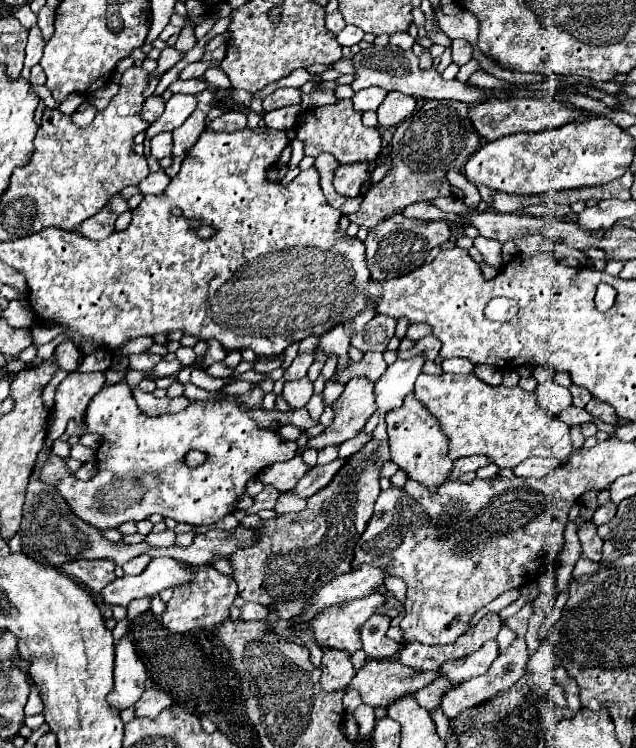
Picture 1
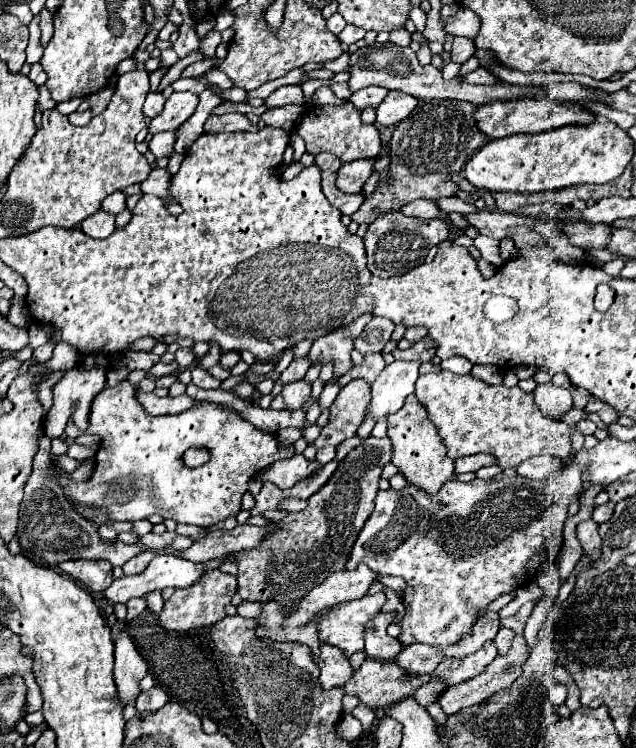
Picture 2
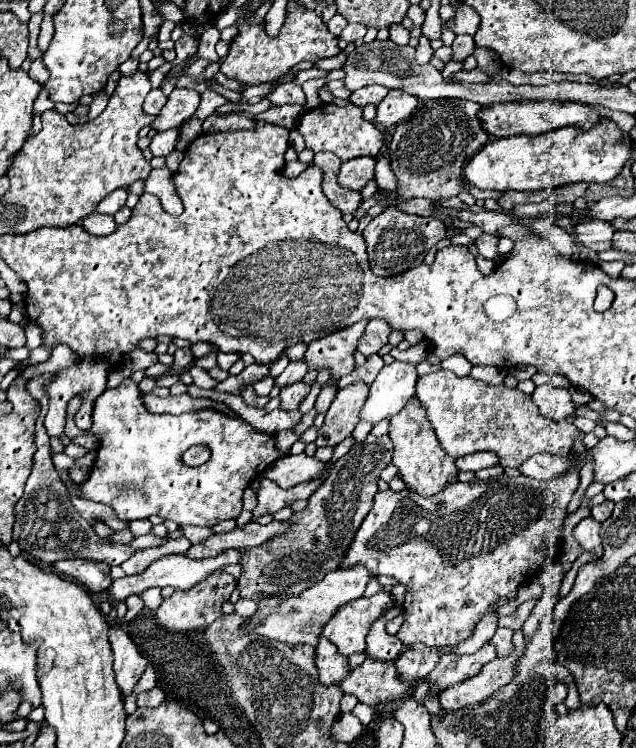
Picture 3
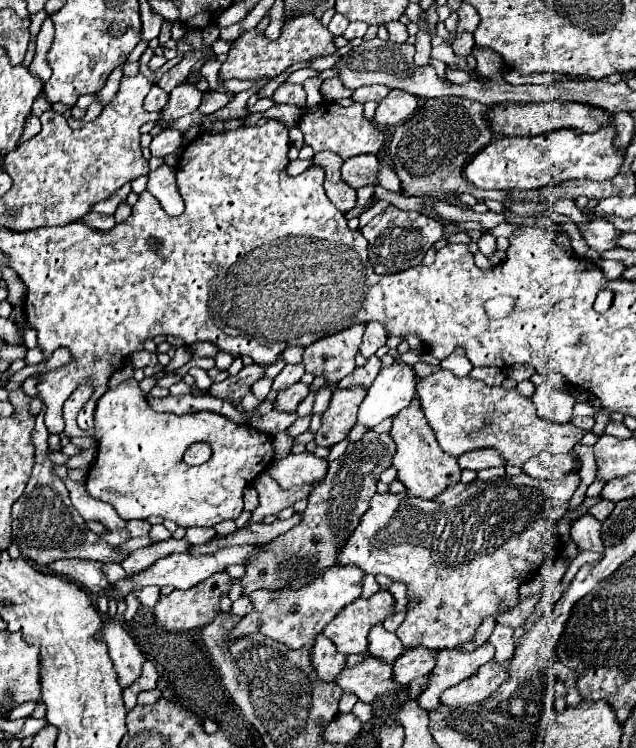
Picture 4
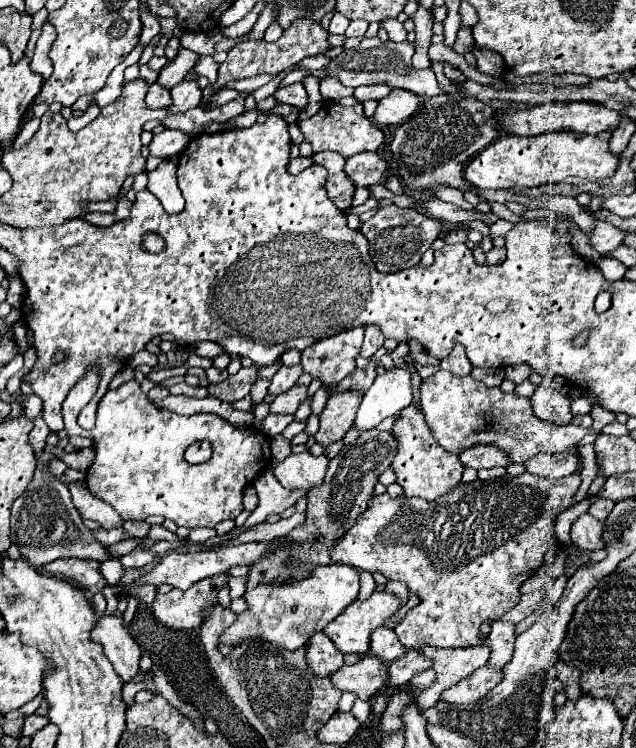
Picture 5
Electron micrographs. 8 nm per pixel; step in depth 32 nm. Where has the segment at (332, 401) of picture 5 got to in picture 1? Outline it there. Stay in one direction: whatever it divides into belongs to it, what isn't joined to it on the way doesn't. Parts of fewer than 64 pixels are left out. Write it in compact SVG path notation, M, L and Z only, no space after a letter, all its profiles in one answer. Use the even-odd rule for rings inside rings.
M352 378L344 392L338 396L338 400L332 404L334 420L328 428L324 428L322 434L308 440L308 448L322 450L324 446L338 446L344 440L356 436L366 420L370 418L374 408L374 396L372 396L372 382L364 378Z

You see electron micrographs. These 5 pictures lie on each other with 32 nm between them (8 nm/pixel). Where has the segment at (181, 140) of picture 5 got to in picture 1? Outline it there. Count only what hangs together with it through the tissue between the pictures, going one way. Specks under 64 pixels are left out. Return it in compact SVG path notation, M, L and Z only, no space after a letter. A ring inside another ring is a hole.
M160 132L150 140L150 152L160 160L164 156L172 156L172 132Z

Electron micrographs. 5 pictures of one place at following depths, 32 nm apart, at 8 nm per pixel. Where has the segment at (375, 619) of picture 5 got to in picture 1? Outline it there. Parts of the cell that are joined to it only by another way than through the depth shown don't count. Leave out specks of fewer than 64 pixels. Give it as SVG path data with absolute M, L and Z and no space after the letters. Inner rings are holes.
M376 592L376 594L370 594L366 598L360 598L360 600L350 600L342 606L332 606L328 608L324 614L320 614L316 620L312 620L312 626L314 628L314 634L316 634L316 642L322 646L322 648L338 648L338 650L346 650L348 654L354 654L356 650L362 650L362 638L360 638L360 626L372 616L376 614L376 610L384 604L384 594Z

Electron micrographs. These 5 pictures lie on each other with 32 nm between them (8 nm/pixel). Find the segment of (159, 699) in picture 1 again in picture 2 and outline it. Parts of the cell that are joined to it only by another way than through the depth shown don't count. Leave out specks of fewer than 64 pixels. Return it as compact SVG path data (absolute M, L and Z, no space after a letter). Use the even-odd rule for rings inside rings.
M154 686L152 690L148 692L140 692L138 700L136 700L136 708L142 712L142 710L148 710L148 712L154 712L158 708L162 708L164 704L168 702L168 694L160 688L160 686Z

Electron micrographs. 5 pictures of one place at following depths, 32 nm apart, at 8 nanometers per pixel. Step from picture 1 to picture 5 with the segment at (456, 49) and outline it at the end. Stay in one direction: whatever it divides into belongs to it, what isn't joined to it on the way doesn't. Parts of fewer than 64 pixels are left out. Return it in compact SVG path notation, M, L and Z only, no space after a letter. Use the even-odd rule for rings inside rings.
M462 26L462 30L458 32L458 38L456 38L456 44L454 44L454 50L458 54L466 54L470 52L474 46L474 38L472 38L472 30L468 26Z

